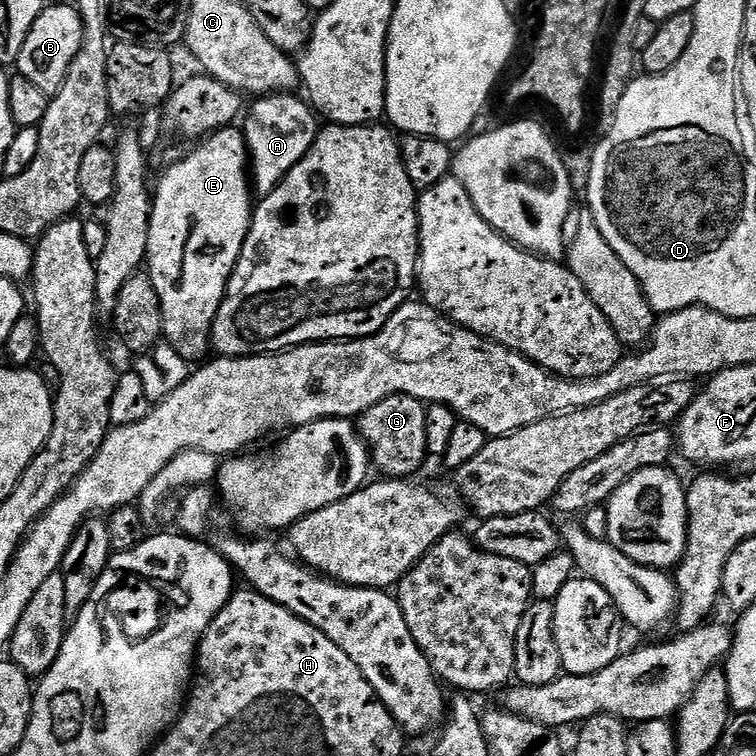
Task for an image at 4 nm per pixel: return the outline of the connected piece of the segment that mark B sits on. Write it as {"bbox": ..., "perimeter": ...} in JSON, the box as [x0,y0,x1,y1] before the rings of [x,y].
{"bbox":[14,3,84,98],"perimeter":[[[49,3],[44,7],[34,26],[30,26],[30,34],[26,34],[22,54],[18,54],[14,65],[19,75],[30,78],[30,82],[34,82],[34,86],[38,86],[38,90],[42,90],[49,98],[62,86],[66,70],[70,62],[74,62],[84,41],[84,23],[80,17],[80,9],[68,4]]]}

